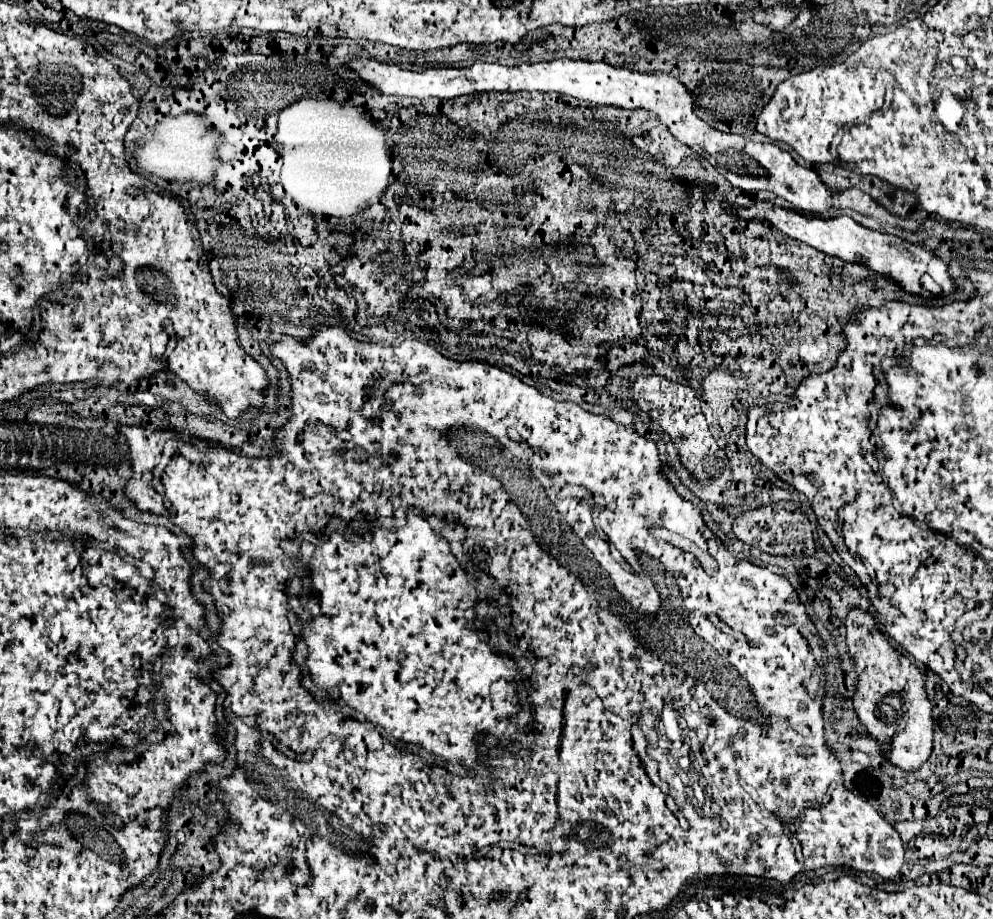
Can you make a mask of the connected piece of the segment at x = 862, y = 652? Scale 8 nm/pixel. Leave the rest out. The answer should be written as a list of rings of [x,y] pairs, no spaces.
[[[852,608],[848,618],[846,618],[846,644],[848,652],[856,670],[856,686],[852,692],[852,704],[854,712],[860,720],[860,724],[868,730],[868,734],[880,744],[880,752],[884,758],[888,758],[896,768],[904,772],[914,772],[918,770],[932,752],[932,704],[926,696],[924,688],[924,674],[896,648],[890,646],[888,638],[876,628],[876,618],[862,610],[862,608]]]

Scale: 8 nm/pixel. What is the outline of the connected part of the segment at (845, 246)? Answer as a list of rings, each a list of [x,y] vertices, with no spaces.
[[[756,202],[750,208],[738,208],[738,206],[724,206],[724,208],[726,208],[726,212],[732,212],[738,218],[744,218],[744,220],[752,220],[752,218],[768,220],[772,226],[776,226],[786,236],[790,236],[794,240],[800,240],[800,242],[804,242],[804,244],[808,244],[808,246],[812,246],[812,248],[816,248],[820,252],[826,252],[828,256],[836,256],[836,258],[842,258],[846,262],[864,264],[872,272],[888,276],[892,282],[896,282],[908,294],[916,294],[916,296],[928,298],[928,292],[924,292],[922,286],[920,286],[920,276],[922,274],[930,274],[932,280],[942,286],[946,296],[954,294],[958,290],[958,286],[954,284],[954,280],[948,274],[948,264],[942,258],[934,256],[930,250],[926,250],[926,248],[922,248],[918,244],[912,244],[908,240],[868,230],[868,228],[860,226],[858,222],[854,222],[846,214],[842,214],[838,218],[830,218],[830,220],[806,218],[806,216],[796,214],[794,210],[782,208],[782,206],[774,206],[770,202]]]

